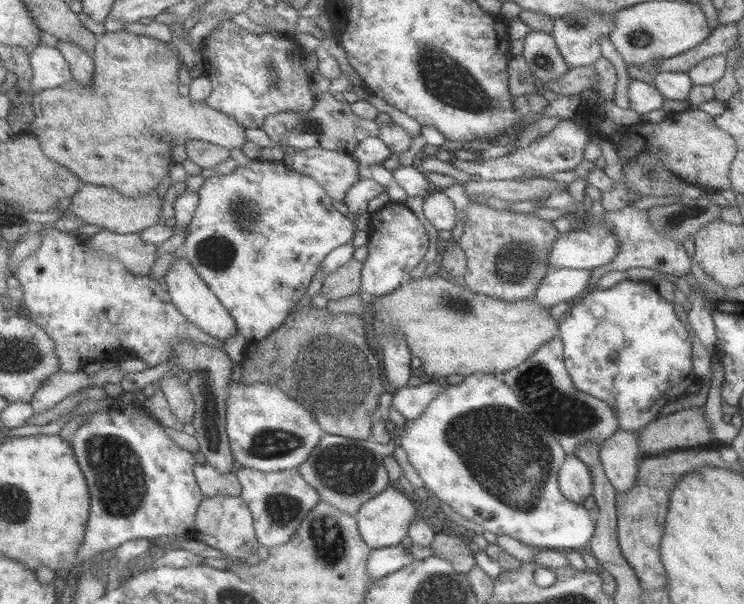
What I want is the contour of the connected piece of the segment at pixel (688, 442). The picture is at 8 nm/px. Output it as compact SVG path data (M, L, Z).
M703 406L698 408L686 408L672 414L658 416L655 422L650 422L650 424L638 432L638 446L640 446L640 452L644 456L658 456L664 451L686 450L688 447L696 447L712 440L714 440L712 430L710 430L710 424L708 424L708 420L706 420Z

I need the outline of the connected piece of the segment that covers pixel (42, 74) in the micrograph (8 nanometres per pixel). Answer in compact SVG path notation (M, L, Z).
M42 42L32 55L35 70L32 83L36 93L64 86L75 79L70 61L59 46L49 46Z

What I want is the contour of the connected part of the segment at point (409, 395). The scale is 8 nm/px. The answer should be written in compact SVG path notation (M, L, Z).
M440 384L405 386L396 391L393 406L403 412L410 422L414 422L420 419L444 389L447 388Z

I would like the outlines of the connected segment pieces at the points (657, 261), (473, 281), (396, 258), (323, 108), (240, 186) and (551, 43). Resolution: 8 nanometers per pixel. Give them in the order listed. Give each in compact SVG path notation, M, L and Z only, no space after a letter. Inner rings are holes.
M628 205L622 210L606 211L602 209L602 211L606 227L610 229L610 233L617 240L619 249L610 263L591 269L588 285L582 289L582 292L579 292L577 297L572 299L574 304L581 301L589 293L589 290L595 288L595 284L602 276L613 270L626 271L628 268L651 268L658 272L664 272L673 279L690 272L690 258L686 253L686 249L684 249L683 243L660 235L650 225L647 210L634 209L634 207Z
M472 201L467 208L467 214L464 232L458 241L469 258L466 285L478 294L486 294L508 302L532 298L540 287L541 280L552 270L549 266L549 252L553 242L560 236L552 221L540 219L532 213L514 213L506 209L497 209L485 201Z
M391 201L384 208L373 212L369 234L370 251L362 269L363 292L369 296L392 294L404 282L410 280L414 270L424 262L432 246L432 236L426 230L426 226L420 222L418 214L402 201Z
M330 91L319 97L317 105L310 112L281 112L271 114L264 123L263 130L273 144L288 144L299 149L318 146L341 153L354 154L364 140L381 135L382 124L358 116L351 103L340 102Z
M253 160L230 174L210 177L199 192L201 205L187 228L183 248L206 282L237 318L247 342L266 340L287 322L292 310L306 296L323 260L345 244L352 243L358 226L351 215L334 206L334 197L313 176L291 169L283 161Z
M528 33L525 38L524 56L535 77L542 82L556 82L570 69L565 57L561 55L553 33Z

